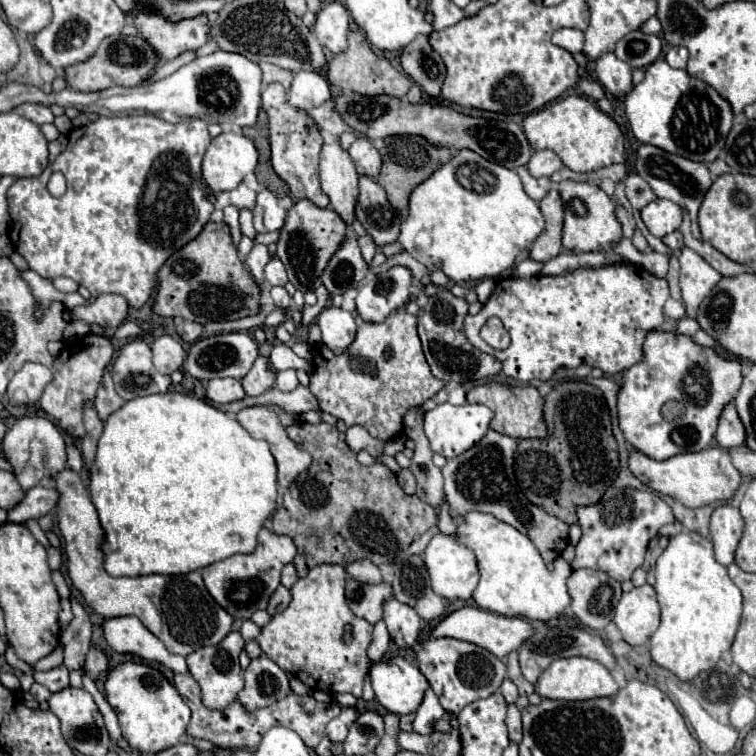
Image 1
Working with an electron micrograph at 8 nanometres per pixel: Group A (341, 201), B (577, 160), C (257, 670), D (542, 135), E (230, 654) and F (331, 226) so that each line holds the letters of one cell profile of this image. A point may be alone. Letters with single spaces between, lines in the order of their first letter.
A
B D
C
E
F

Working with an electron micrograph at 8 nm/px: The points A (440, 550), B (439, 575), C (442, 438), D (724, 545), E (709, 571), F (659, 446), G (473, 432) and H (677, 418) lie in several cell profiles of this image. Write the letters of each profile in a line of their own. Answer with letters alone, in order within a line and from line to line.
A B
C G
D
E
F H

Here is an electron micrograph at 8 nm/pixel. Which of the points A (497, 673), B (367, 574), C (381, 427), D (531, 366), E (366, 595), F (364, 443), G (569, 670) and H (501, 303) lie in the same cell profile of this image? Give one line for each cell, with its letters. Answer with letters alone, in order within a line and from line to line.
A
B
C
D H
E
F
G

